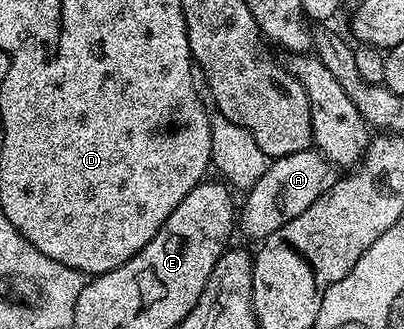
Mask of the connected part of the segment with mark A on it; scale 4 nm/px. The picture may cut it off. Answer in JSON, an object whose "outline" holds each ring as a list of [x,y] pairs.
{"outline":[[[309,148],[290,156],[269,161],[268,171],[257,182],[247,187],[244,207],[238,210],[238,230],[248,238],[263,240],[282,224],[302,216],[318,196],[330,189],[334,181],[334,167],[319,150]]]}

